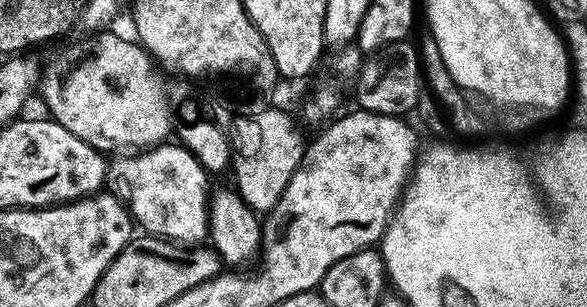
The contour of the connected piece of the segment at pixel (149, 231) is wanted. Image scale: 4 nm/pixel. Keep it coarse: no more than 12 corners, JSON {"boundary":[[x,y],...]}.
{"boundary":[[181,144],[109,163],[109,189],[147,235],[208,234],[208,172]]}

